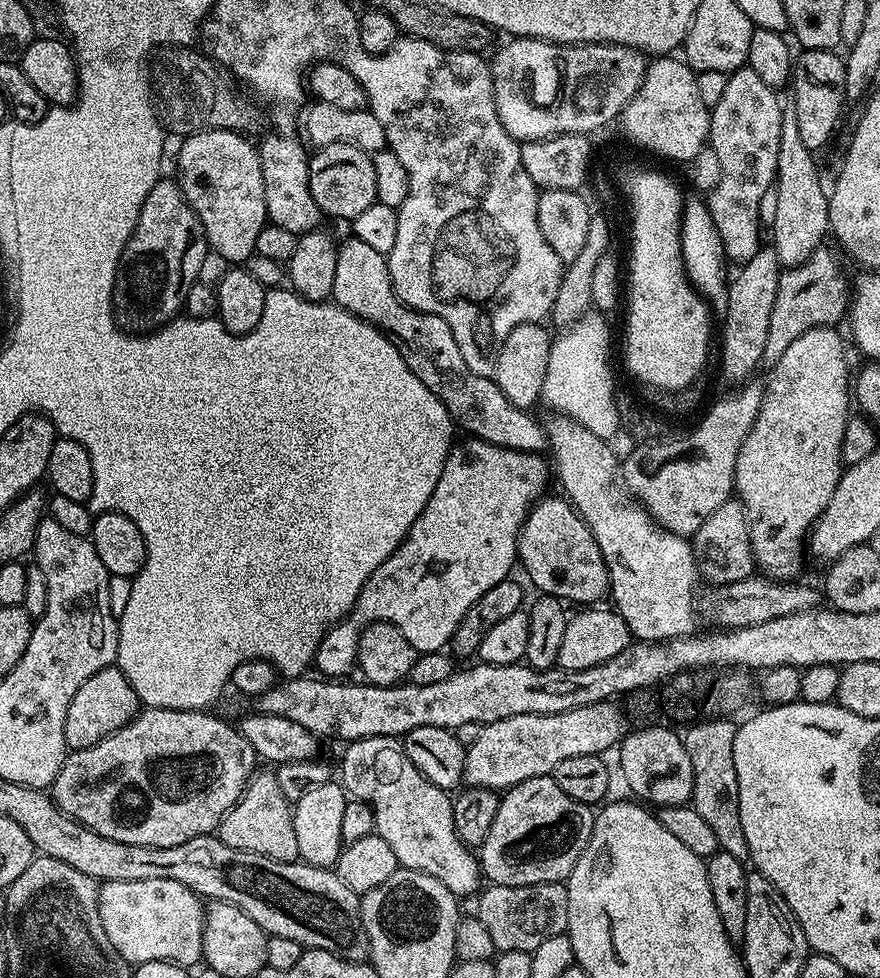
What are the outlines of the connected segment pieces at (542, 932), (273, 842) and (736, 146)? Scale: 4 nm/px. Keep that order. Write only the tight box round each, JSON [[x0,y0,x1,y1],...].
[[474,883,568,953],[218,771,300,864],[706,67,782,265]]

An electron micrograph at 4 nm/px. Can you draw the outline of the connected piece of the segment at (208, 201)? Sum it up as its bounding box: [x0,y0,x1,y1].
[176,128,268,262]

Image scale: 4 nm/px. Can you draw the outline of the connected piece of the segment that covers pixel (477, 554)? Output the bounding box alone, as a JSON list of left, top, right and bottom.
[314,438,550,678]

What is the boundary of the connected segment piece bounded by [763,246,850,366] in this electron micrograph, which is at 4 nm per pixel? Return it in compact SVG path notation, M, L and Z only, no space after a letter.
M821 246L802 262L793 268L784 268L778 278L778 298L774 298L774 310L770 310L770 326L766 333L766 350L764 351L763 363L771 366L786 354L787 348L794 343L794 338L802 338L806 330L815 328L827 328L829 326L839 325L839 320L845 319L846 313L850 308L850 284L844 281L844 272L840 269L840 264L836 261L834 253L828 249L828 246Z

